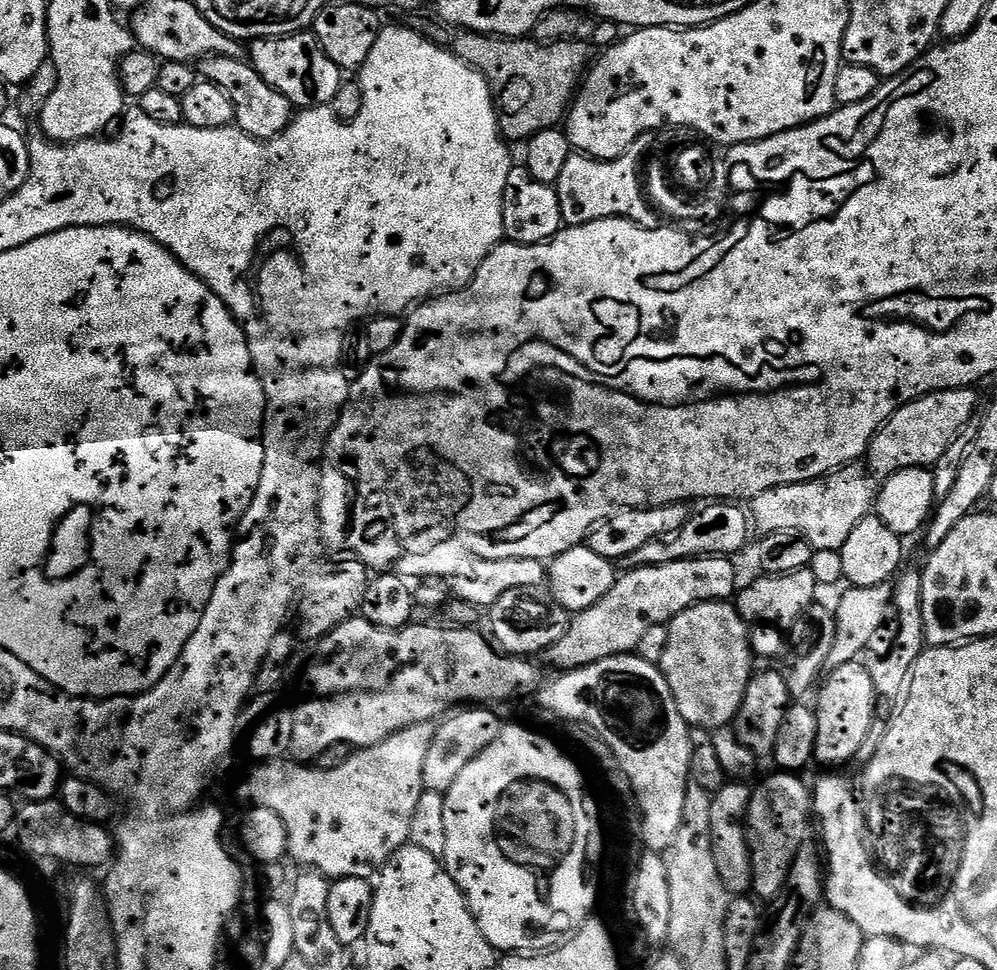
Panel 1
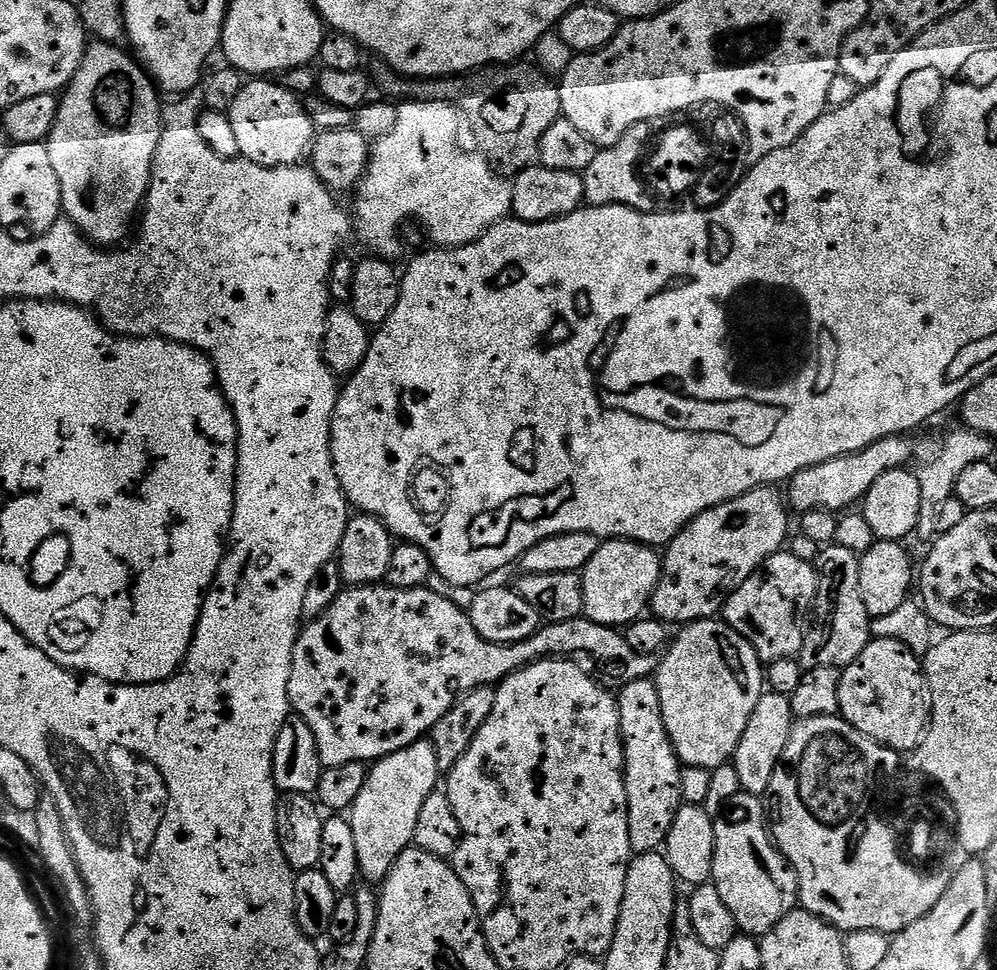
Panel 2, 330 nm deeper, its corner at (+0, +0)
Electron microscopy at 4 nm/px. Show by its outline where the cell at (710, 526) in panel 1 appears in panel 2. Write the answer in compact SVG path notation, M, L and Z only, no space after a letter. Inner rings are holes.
M907 435L887 436L874 442L869 448L863 448L861 452L830 458L826 462L818 462L818 466L810 466L794 474L786 484L787 507L796 514L810 510L826 510L840 514L843 513L843 508L848 508L851 504L859 505L870 486L874 486L874 482L878 482L882 474L911 465L912 444L908 440L911 439Z

